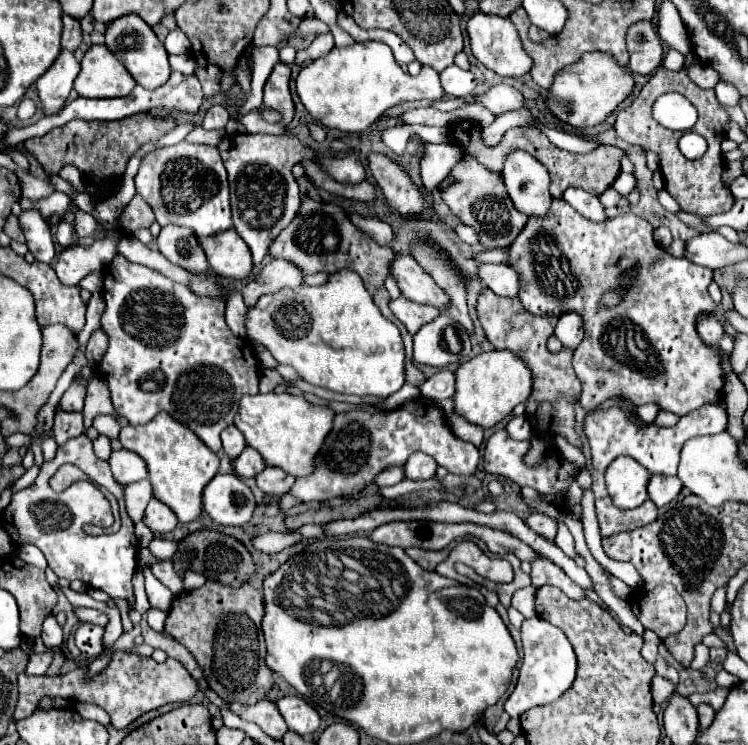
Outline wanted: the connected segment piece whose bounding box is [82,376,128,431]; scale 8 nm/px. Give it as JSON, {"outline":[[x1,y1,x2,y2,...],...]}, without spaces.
{"outline":[[94,376,93,378,89,382,82,411,84,431,92,426,93,419,100,414,112,414,116,416,121,427,126,426,128,421,125,418,118,416,112,406,110,391,106,382,104,382,100,376]]}

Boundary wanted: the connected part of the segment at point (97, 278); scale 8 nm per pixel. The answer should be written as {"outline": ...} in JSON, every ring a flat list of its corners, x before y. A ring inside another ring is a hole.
{"outline":[[92,272,86,278,80,280,80,288,88,290,88,292,100,292,102,290,102,274,100,272]]}

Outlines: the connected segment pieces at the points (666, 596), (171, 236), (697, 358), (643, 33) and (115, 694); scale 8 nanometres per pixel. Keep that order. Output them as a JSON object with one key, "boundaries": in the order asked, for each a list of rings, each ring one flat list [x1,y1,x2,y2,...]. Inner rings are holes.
{"boundaries":[[[662,584,644,598,632,600,632,612,644,628,666,638,686,624,686,604,672,584]],[[164,226,156,238,158,250,176,266,186,270,206,270,208,260,194,232,182,226]],[[552,200,552,208,550,208,550,214,548,218,532,218,528,220,526,228,520,232,520,236,514,240,514,244,508,248,510,252,510,266,514,266,518,272,520,272,520,280,522,280,522,288,520,288,520,302,524,304,524,308,532,314,538,314,538,316,560,316,562,312,580,312,584,316,584,326,586,326,586,334,584,334,584,340,580,342,578,350,574,350,574,372,576,376,580,378,582,382,582,398,580,398,580,404,590,412,594,410,600,402,604,402,606,398,610,396,624,396,628,400,632,400,636,406,642,406,642,404,656,404,660,410,668,410,668,412,674,412,678,416,684,416,704,404,724,404,724,384,726,384,726,376,732,372,732,366,730,366,730,354,724,354,720,348,712,348,708,346,706,342,700,340,698,332,696,332,696,318,700,314,714,314,716,312,716,304,714,300,710,298,708,294,708,286,712,282,712,270,710,268,702,268,702,266,696,266,692,262,688,262,686,258,674,258,670,254,666,254,652,238,652,224,638,216,638,214,620,214,616,218,608,218,606,222,592,222,588,218,584,218,582,214,578,214,570,204,566,204,564,200],[632,266,640,266,640,274,636,278,636,282,624,292,622,296,622,302,614,308,600,308,600,298,606,290,610,288,616,288,616,284,620,284,624,272]],[[640,20,628,28,626,46,630,52,628,68,634,74,652,74,662,64,662,40,650,20]],[[118,652,114,654,110,666,106,666,94,680,86,680,86,668,76,668,64,676,27,676,25,672,18,674,18,704,14,710,14,720,31,716,38,706,37,702,44,696,62,696,62,698,70,698,72,702,98,704,108,712,110,724,114,728,126,728,130,722,134,722,138,716,142,716,148,710,160,708,170,702,190,700,196,694,196,690,198,688,190,672,174,658,168,658,166,662,160,664,146,656],[27,696,29,703,36,703,36,707,27,703]]]}

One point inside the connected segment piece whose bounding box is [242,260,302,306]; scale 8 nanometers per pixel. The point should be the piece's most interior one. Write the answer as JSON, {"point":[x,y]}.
{"point":[278,274]}

